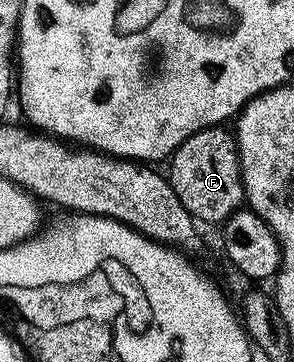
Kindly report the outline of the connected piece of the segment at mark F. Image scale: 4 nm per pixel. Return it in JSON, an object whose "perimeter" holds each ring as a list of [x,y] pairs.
{"perimeter":[[[228,127],[205,128],[187,138],[174,150],[168,161],[169,185],[175,190],[179,202],[190,216],[198,221],[206,220],[214,226],[220,225],[242,207],[245,200],[245,184],[241,181],[241,158],[237,154],[237,141]]]}

